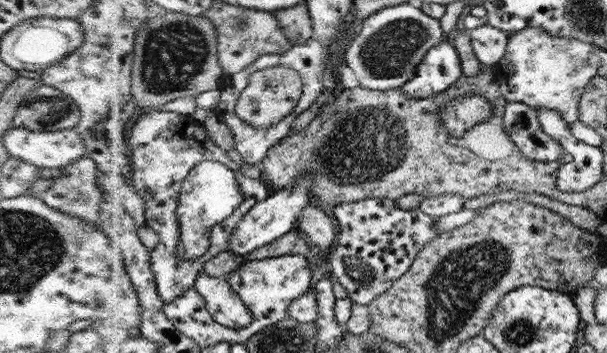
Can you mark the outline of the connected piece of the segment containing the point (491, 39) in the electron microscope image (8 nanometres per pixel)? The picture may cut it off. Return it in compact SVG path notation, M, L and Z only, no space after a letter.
M485 23L468 34L477 59L493 69L493 65L503 58L511 33Z

